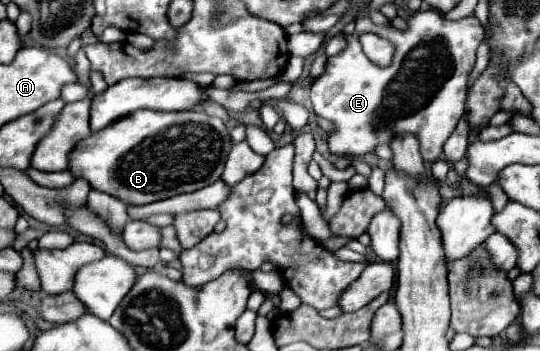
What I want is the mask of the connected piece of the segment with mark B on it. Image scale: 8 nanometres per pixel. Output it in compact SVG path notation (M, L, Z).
M141 109L113 121L105 129L81 141L73 149L69 161L71 161L71 173L75 177L85 177L93 189L115 195L127 205L143 205L169 199L181 193L191 193L215 183L223 173L229 151L231 151L231 137L225 123L219 117L209 117L203 111L165 113L165 111Z

